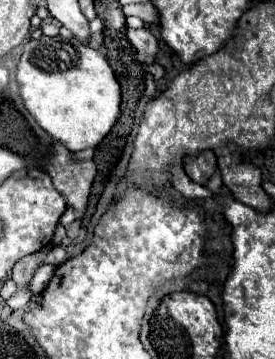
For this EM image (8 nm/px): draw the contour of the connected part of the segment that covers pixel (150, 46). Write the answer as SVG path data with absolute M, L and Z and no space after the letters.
M128 29L128 41L132 43L132 47L142 53L142 55L156 55L158 51L158 41L156 37L148 31L148 29Z

